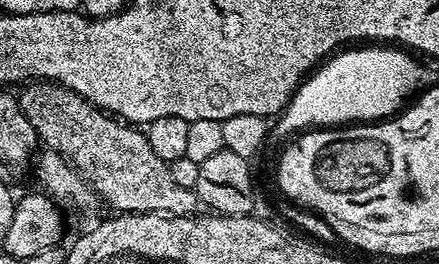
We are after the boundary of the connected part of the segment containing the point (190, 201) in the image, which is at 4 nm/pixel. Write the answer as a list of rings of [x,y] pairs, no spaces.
[[[55,81],[27,82],[17,94],[19,106],[36,131],[37,140],[49,151],[66,158],[84,178],[89,188],[96,192],[116,213],[163,213],[170,217],[190,217],[201,212],[202,206],[195,189],[178,187],[170,176],[168,162],[159,159],[151,150],[141,128],[110,116],[96,105],[83,100],[76,92]]]

